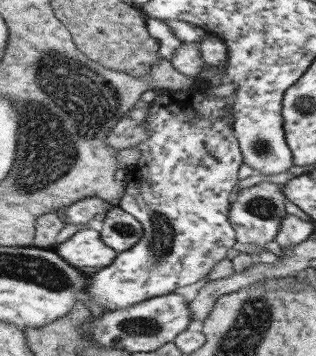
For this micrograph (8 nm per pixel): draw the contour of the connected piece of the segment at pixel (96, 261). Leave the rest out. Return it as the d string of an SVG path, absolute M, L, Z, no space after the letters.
M92 228L77 232L74 236L71 236L69 240L63 242L63 244L55 245L53 251L59 255L59 257L63 258L65 262L69 263L71 267L76 267L79 270L83 267L103 269L105 266L109 266L118 255L115 250L103 243L100 233Z

